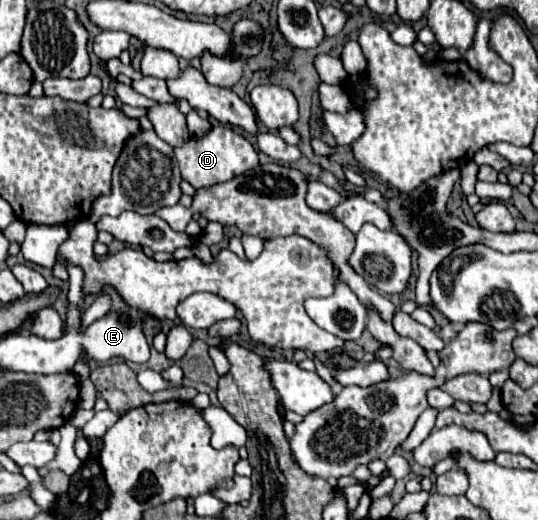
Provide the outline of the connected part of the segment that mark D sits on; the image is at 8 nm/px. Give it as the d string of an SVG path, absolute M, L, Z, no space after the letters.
M215 125L211 133L205 135L203 139L189 139L187 143L175 149L175 155L181 167L183 179L197 189L205 189L205 185L225 183L233 179L233 175L241 175L259 165L257 151L253 149L253 145L243 135L231 131L227 125Z

